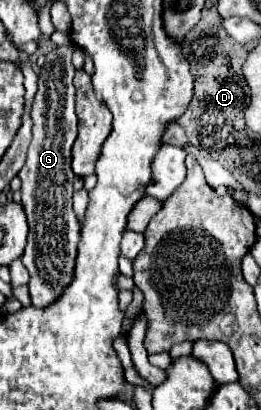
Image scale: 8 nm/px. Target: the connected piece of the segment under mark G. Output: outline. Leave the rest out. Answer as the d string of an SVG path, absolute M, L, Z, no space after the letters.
M72 44L56 46L46 54L46 62L40 68L38 92L32 102L32 142L28 158L18 178L22 180L22 208L28 216L30 234L22 262L30 272L30 298L34 306L48 306L62 294L74 276L74 258L78 254L80 220L72 210L72 182L74 172L70 168L70 150L76 140L76 112L74 112L74 72Z

